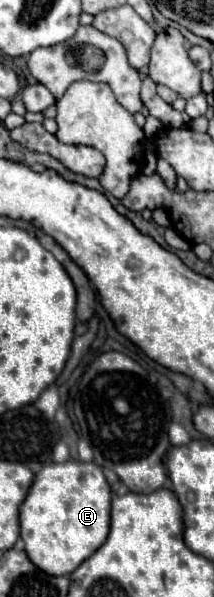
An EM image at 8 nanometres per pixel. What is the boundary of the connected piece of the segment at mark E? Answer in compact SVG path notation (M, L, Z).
M73 459L43 465L19 509L19 529L27 557L47 575L69 575L107 539L109 509L111 489L99 465Z

